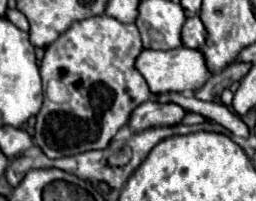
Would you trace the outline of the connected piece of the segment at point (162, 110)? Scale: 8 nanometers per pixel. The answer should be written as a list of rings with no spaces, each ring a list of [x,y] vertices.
[[[150,99],[144,105],[140,105],[138,109],[134,109],[130,127],[138,129],[138,131],[148,129],[148,127],[168,127],[168,125],[180,123],[184,115],[188,115],[188,111],[172,101],[160,103],[156,99]]]

